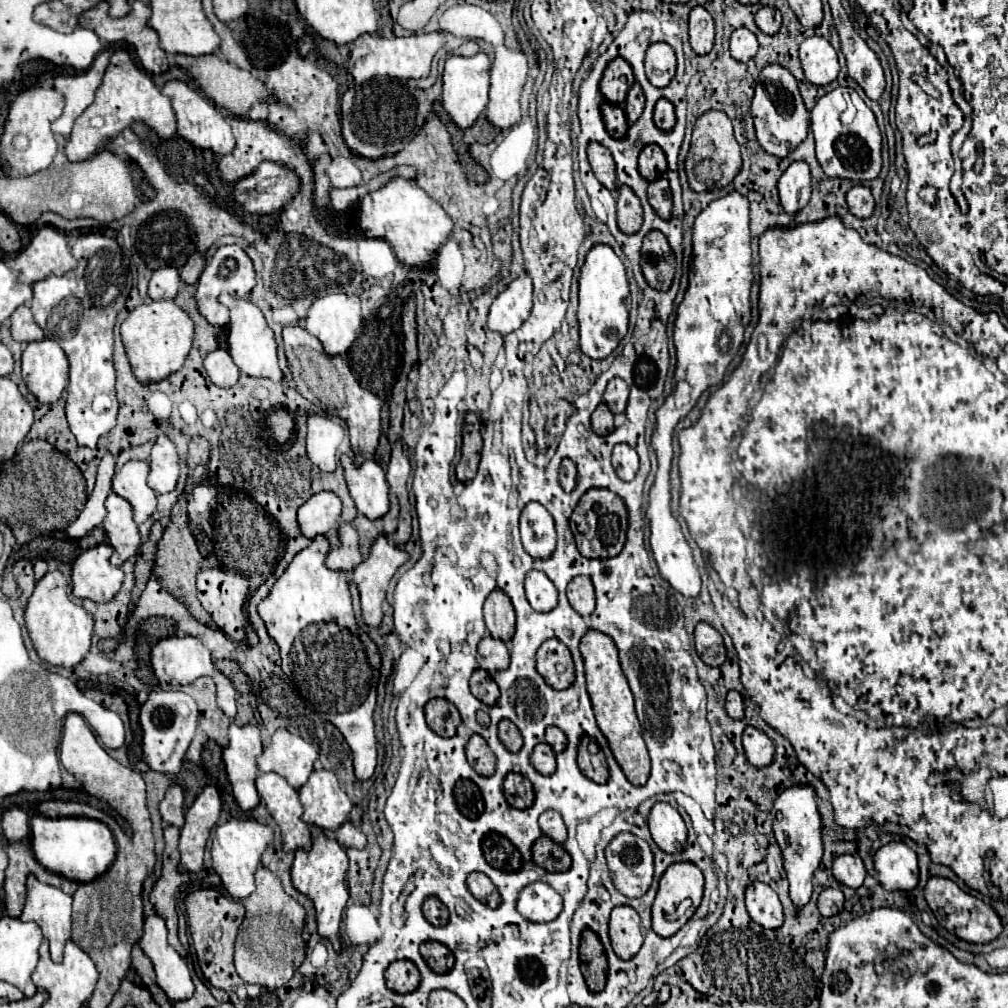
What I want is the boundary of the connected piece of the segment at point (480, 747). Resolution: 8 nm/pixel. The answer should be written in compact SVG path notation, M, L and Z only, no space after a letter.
M473 735L465 747L467 751L467 761L469 765L479 773L479 775L493 775L495 773L495 755L489 749L487 741L481 735Z

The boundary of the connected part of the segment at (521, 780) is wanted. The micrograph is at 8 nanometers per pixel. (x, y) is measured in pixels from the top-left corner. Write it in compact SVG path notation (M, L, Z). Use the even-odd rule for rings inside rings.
M507 773L505 783L503 783L503 793L505 793L507 803L517 809L527 809L535 801L533 785L521 773Z

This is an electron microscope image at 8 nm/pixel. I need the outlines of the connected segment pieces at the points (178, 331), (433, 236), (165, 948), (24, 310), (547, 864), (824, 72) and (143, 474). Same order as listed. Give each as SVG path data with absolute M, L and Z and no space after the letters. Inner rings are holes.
M147 301L139 305L137 309L133 309L129 317L121 323L121 341L125 343L125 351L127 351L127 357L129 357L129 363L131 363L131 369L137 381L145 385L157 383L183 367L183 361L193 343L193 321L173 301Z
M401 177L391 179L381 189L363 197L359 205L359 225L367 237L381 237L389 241L399 261L407 267L427 267L453 229L453 221L443 207L413 181Z
M159 915L145 919L145 931L139 939L139 945L151 959L157 973L157 985L165 991L169 1001L175 1003L189 999L195 991L189 967L167 943L167 927Z
M21 305L13 311L11 315L11 337L15 341L41 341L45 335L41 331L41 327L33 321L33 315L31 315L31 309Z
M541 835L533 843L531 851L533 851L533 863L543 867L545 871L567 871L571 867L571 857L567 855L567 851L545 835Z
M807 37L799 45L799 59L807 81L811 81L813 85L829 85L839 75L837 51L825 37Z
M127 461L121 469L117 469L113 477L113 491L129 501L133 507L133 521L137 525L145 523L157 507L157 495L147 485L149 465L145 461Z

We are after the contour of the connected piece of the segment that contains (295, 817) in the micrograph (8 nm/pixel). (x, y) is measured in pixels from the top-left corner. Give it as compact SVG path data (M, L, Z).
M259 773L257 791L267 803L267 811L277 821L283 839L283 851L309 851L311 833L307 823L301 821L303 805L299 801L297 789L293 789L277 773Z

